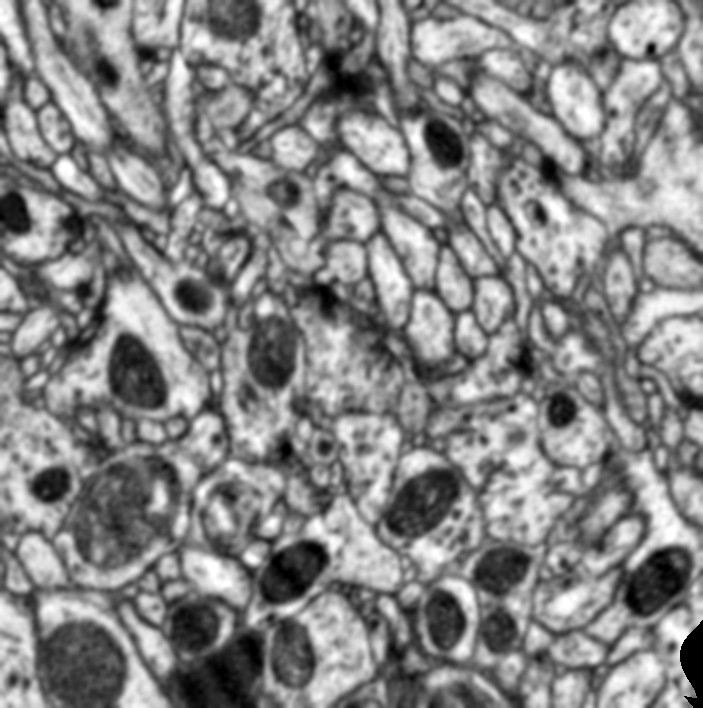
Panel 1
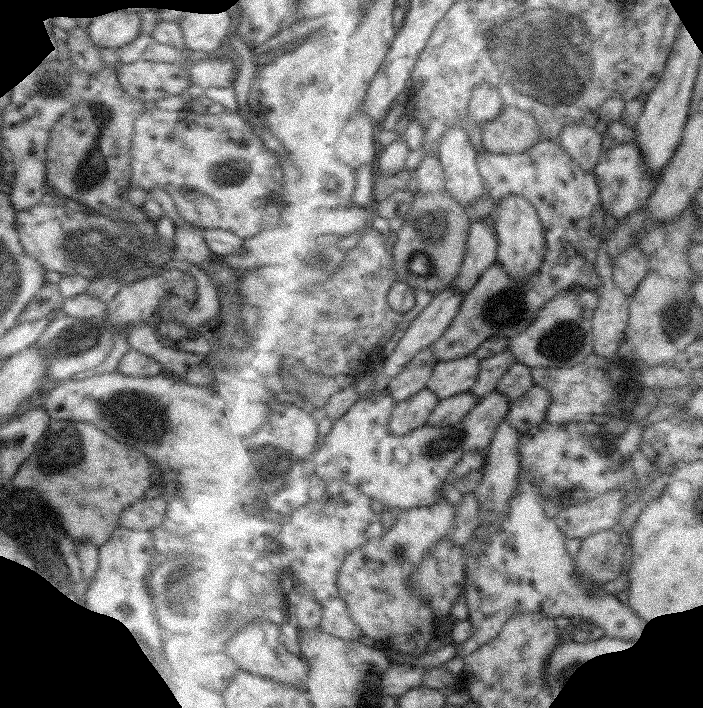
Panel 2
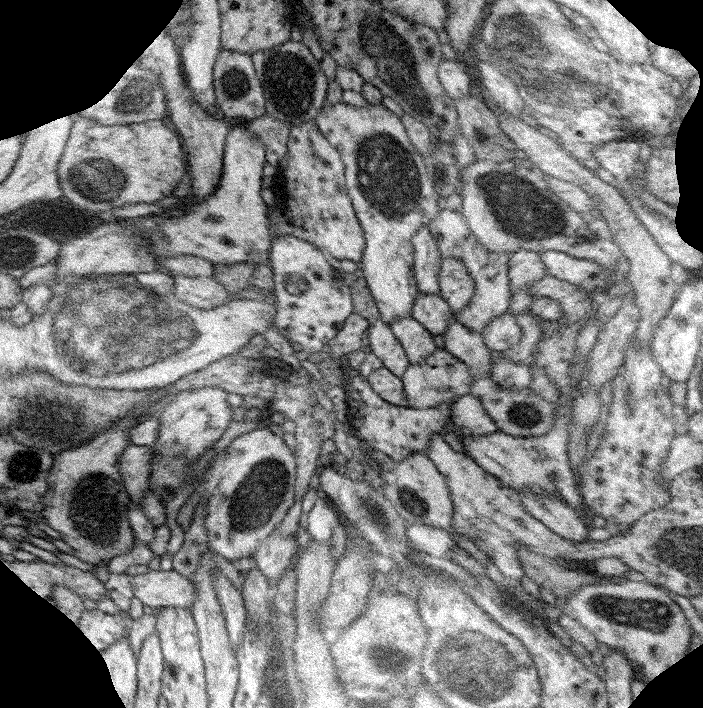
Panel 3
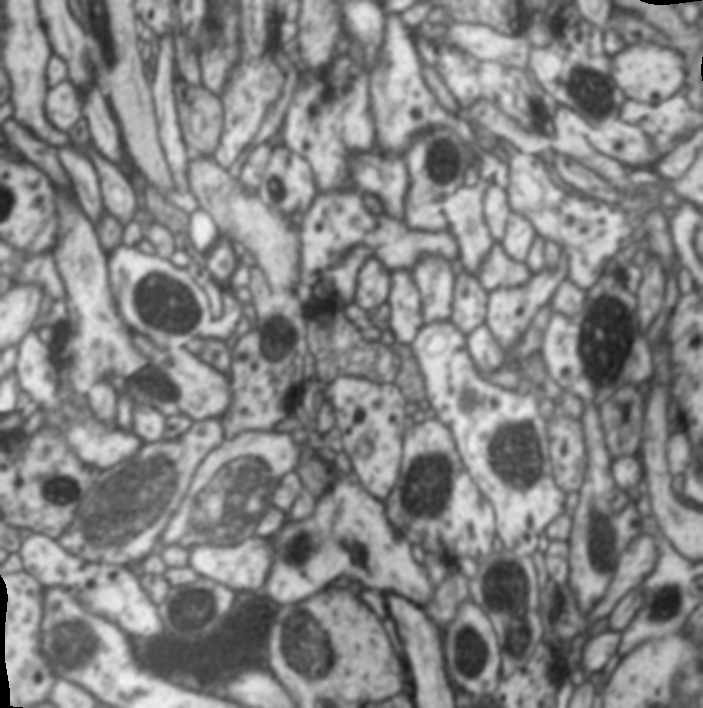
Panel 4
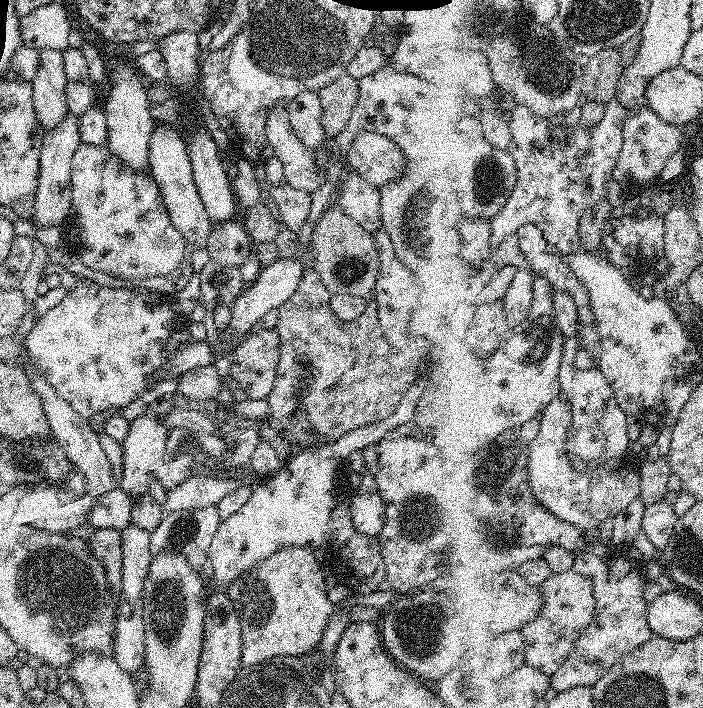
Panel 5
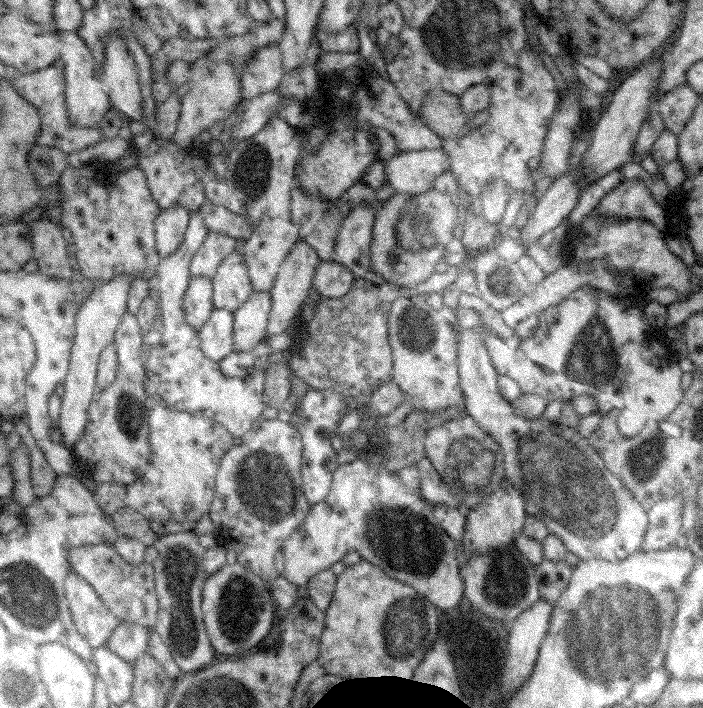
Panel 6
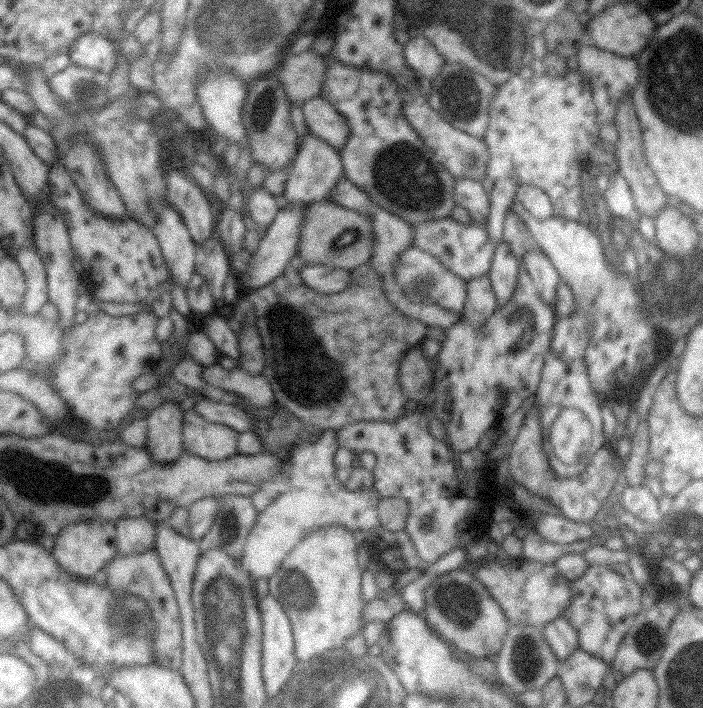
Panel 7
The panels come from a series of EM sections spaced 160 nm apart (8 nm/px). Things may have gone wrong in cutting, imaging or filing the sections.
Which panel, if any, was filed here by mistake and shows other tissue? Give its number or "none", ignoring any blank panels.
none

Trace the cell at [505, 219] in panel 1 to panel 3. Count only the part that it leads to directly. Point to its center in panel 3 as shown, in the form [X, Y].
[501, 331]

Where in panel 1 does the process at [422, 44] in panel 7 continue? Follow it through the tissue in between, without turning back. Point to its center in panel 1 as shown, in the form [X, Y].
[434, 41]

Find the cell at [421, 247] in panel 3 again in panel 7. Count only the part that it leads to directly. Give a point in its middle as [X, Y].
[481, 304]

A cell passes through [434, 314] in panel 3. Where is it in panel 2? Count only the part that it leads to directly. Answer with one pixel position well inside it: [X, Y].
[455, 378]

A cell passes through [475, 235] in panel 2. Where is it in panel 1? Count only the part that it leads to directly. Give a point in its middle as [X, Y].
[354, 218]

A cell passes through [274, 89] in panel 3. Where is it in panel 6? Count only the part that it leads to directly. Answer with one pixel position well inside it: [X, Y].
[179, 574]

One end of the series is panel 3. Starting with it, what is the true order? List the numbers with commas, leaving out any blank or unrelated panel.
3, 4, 1, 6, 2, 5, 7

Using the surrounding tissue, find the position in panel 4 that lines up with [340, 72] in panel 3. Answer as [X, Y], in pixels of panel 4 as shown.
[549, 559]

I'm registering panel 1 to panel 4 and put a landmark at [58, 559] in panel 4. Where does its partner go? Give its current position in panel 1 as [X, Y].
[58, 571]

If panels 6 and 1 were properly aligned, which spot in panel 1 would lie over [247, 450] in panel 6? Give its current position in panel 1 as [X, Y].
[444, 470]

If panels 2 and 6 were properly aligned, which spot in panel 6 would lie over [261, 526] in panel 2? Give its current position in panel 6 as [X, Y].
[242, 514]

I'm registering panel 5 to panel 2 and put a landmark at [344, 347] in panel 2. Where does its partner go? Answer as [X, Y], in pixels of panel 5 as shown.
[380, 370]

